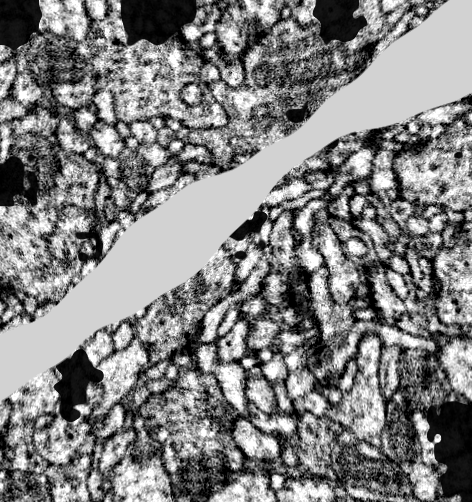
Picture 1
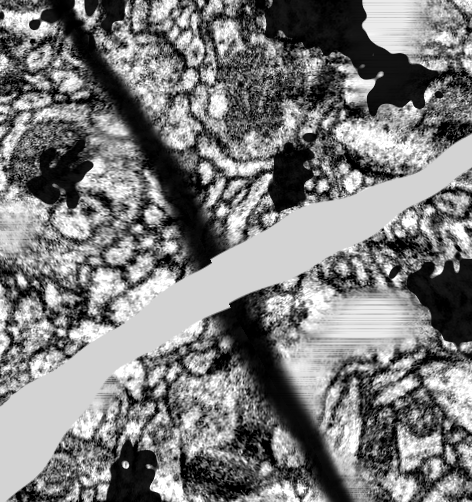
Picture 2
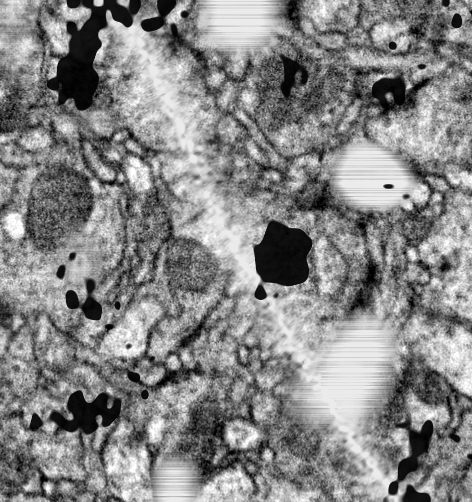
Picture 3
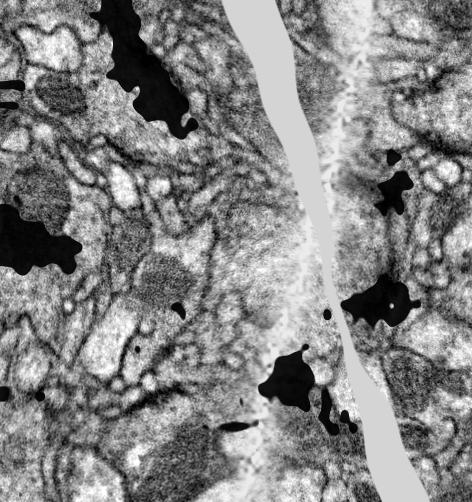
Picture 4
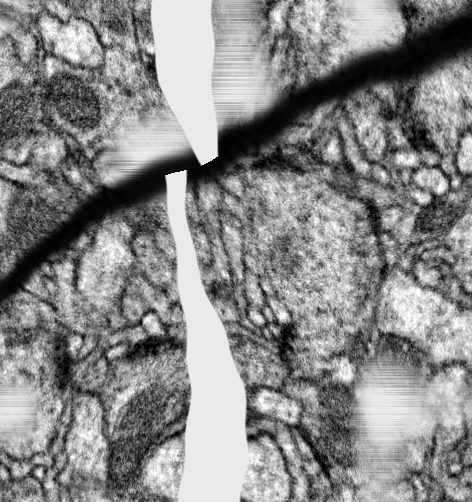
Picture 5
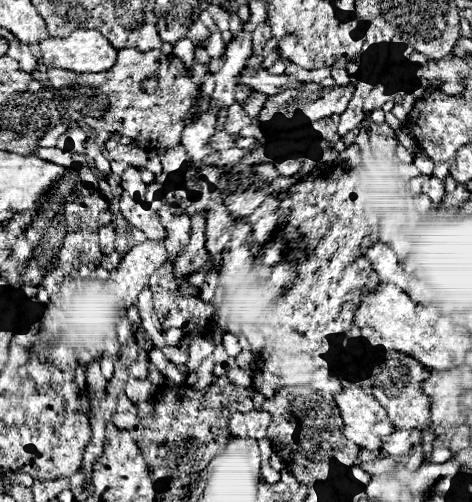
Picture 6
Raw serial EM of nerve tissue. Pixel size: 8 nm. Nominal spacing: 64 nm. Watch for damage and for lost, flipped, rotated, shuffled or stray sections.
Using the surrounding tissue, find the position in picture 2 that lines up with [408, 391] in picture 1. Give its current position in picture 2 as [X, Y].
[390, 413]

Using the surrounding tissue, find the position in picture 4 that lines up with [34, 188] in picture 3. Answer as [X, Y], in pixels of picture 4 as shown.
[9, 184]

